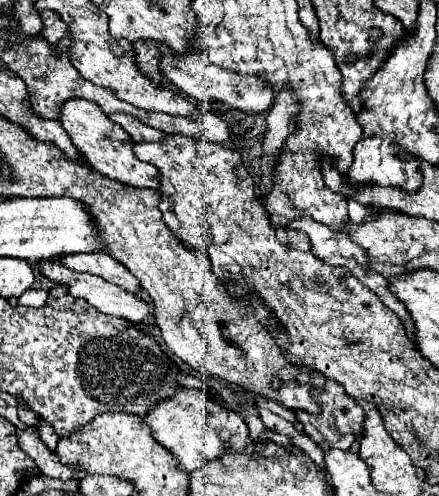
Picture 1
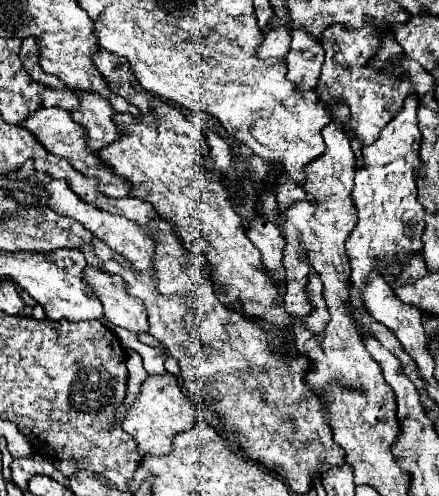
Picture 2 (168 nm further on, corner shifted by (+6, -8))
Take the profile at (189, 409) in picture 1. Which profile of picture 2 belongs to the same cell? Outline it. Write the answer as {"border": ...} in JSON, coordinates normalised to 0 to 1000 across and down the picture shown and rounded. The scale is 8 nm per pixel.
{"border":[[[337,758],[323,774],[314,806],[296,819],[287,847],[278,851],[282,871],[292,871],[310,895],[314,907],[342,919],[378,919],[396,907],[392,891],[405,871],[419,871],[428,863],[442,863],[442,855],[456,847],[456,835],[437,806],[410,786],[401,758]]]}

